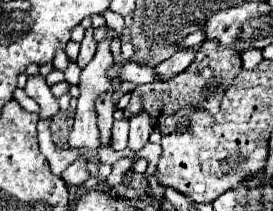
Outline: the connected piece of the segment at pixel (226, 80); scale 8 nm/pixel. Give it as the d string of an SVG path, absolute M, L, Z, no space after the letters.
M207 39L197 47L197 55L193 63L183 73L177 73L169 81L157 81L157 83L153 81L147 85L139 85L131 93L131 101L125 107L125 117L131 119L133 115L137 115L139 109L147 109L153 119L153 125L157 125L161 117L167 117L185 105L195 105L217 113L225 87L231 85L239 69L241 69L241 55L235 49L225 49L217 39Z

